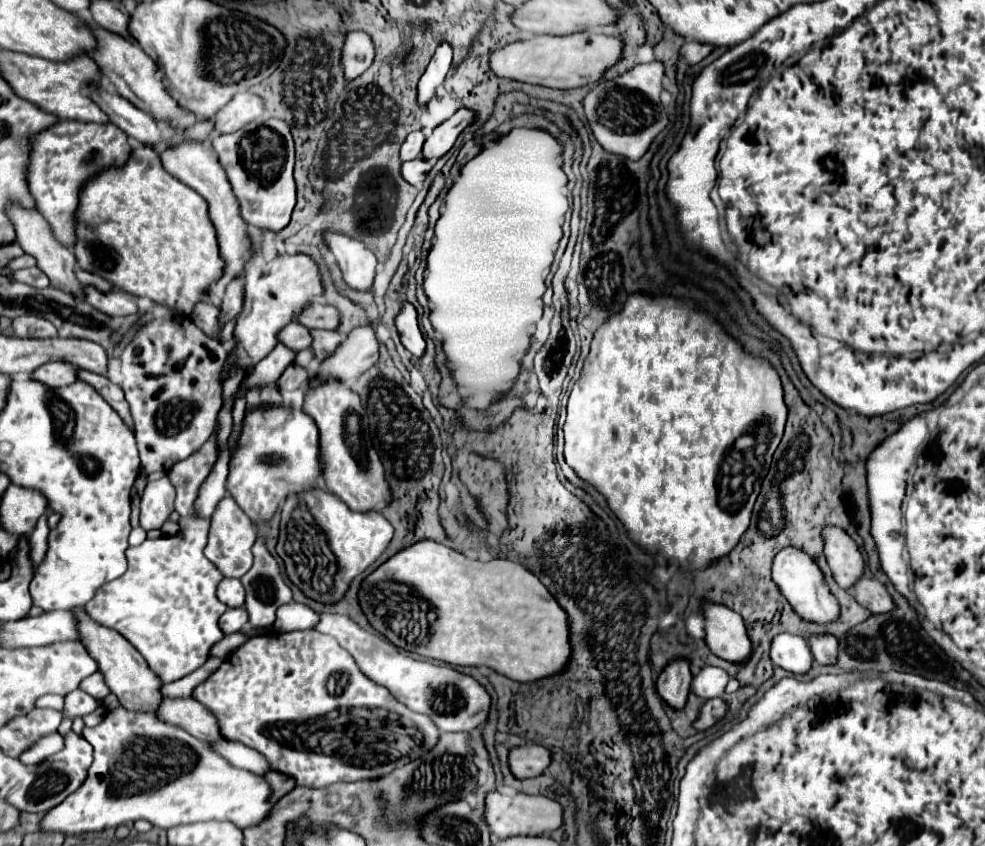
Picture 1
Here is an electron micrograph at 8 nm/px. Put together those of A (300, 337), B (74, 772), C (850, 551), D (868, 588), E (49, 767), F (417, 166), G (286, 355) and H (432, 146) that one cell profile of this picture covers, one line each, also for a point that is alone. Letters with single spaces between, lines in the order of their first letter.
A
B E
C
D
F
G
H

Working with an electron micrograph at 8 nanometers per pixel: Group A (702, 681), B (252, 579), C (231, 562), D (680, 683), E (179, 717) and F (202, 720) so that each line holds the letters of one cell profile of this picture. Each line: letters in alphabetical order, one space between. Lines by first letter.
A
B
C
D
E F

